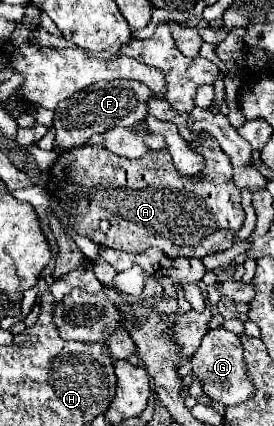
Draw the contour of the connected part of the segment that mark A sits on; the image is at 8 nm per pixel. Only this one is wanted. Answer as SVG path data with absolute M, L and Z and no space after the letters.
M211 137L203 143L191 143L199 153L205 155L205 179L183 177L173 161L171 155L165 153L147 153L141 159L125 159L107 153L107 149L99 145L83 145L77 149L61 151L57 163L51 167L51 183L55 189L63 193L61 205L73 203L77 215L69 215L71 227L93 239L101 247L111 247L127 253L143 253L143 249L159 249L167 257L195 257L201 259L211 253L227 251L233 241L235 233L243 227L245 211L241 209L241 191L233 183L233 167L229 157L219 149L217 141Z

